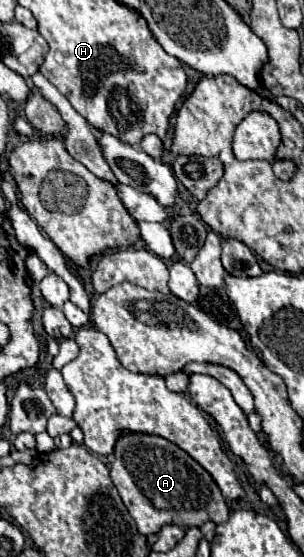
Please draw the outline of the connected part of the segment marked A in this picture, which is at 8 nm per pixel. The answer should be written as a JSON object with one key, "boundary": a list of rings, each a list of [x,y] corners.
{"boundary":[[[122,433],[114,445],[110,479],[142,535],[158,533],[164,525],[202,527],[206,521],[226,523],[228,505],[214,479],[188,453],[160,435]]]}

